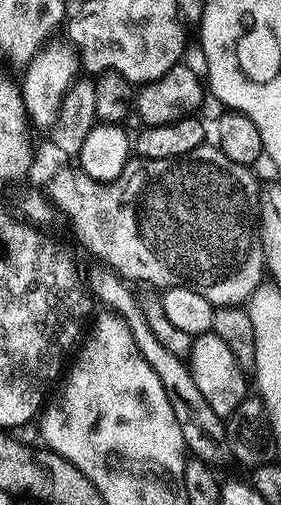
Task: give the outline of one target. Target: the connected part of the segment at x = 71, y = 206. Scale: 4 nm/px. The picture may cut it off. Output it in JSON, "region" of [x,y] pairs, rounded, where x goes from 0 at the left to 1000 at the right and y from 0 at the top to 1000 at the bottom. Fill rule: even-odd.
{"region":[[[712,289],[676,301],[658,313],[619,317],[512,317],[505,313],[466,313],[452,327],[431,337],[427,349],[402,358],[367,362],[338,358],[317,345],[263,333],[224,333],[181,356],[181,384],[174,396],[199,414],[210,412],[238,426],[253,451],[267,457],[285,479],[342,507],[356,525],[377,527],[420,547],[456,558],[498,554],[509,562],[541,562],[555,574],[584,570],[669,570],[715,590],[730,590],[758,606],[851,606],[890,594],[893,584],[929,568],[943,554],[943,525],[936,521],[936,487],[929,463],[922,461],[922,422],[929,398],[922,400],[922,356],[904,349],[897,335],[872,325],[815,321],[794,299],[772,289]]]}

